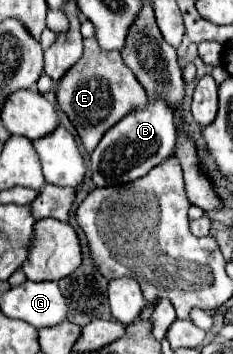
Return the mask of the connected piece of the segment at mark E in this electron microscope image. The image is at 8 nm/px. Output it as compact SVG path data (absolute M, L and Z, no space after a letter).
M93 37L83 39L83 45L85 49L81 59L57 81L55 97L61 111L65 111L65 115L77 129L85 151L93 153L107 129L111 129L131 111L139 111L147 105L147 95L137 83L135 75L125 67L121 55L105 55L105 51L97 47L97 41Z

